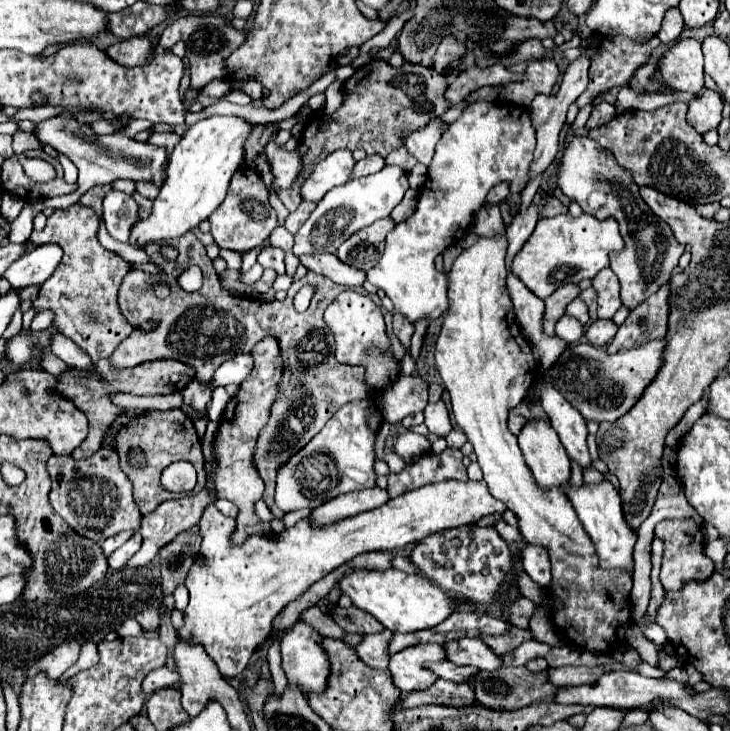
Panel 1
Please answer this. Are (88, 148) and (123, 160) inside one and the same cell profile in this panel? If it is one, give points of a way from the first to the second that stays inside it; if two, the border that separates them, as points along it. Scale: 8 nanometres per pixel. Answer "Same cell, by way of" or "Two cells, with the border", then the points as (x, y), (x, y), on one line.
Same cell, by way of (116, 156)

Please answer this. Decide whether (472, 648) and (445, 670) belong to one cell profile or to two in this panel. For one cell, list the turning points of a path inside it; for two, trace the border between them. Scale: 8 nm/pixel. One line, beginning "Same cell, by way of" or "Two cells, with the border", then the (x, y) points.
Two cells, with the border (448, 660), (452, 661), (453, 663), (456, 663), (457, 665), (471, 666), (477, 668), (478, 670)

